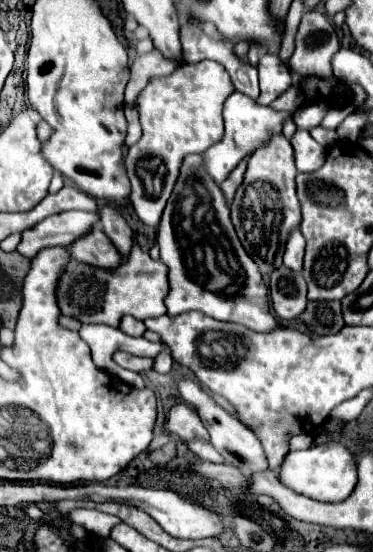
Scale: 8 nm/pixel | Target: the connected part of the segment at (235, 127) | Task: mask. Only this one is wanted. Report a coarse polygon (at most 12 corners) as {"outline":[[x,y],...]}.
{"outline":[[234,91],[224,137],[204,151],[222,183],[254,149],[280,135],[290,113]]}

